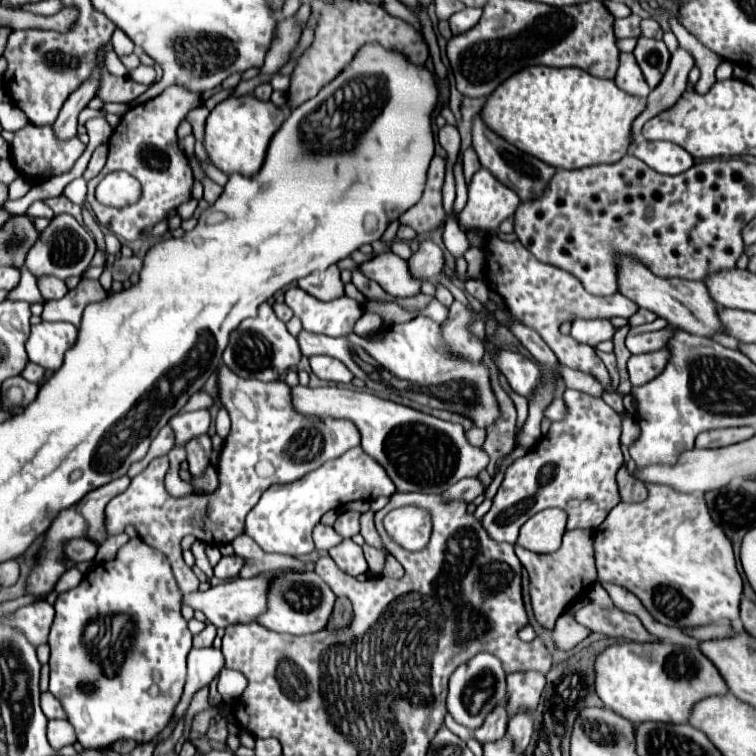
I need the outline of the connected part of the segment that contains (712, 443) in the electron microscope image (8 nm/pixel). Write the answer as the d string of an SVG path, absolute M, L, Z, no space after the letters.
M720 428L698 434L696 448L722 448L754 436L754 428Z

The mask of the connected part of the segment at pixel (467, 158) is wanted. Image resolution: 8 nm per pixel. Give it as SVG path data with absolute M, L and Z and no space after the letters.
M472 146L462 152L462 160L464 160L464 176L466 176L466 182L470 182L472 174L474 174L482 164L480 164L480 160L478 160L478 156L476 156L476 152L474 152Z

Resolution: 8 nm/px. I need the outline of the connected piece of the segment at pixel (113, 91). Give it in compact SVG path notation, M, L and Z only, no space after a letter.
M102 72L100 74L100 86L96 90L96 96L102 102L132 102L134 98L138 98L140 94L144 94L150 86L144 84L132 84L130 78L116 78L112 74Z

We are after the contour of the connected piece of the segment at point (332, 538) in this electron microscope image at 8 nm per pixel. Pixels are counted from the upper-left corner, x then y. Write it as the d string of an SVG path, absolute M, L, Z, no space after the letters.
M318 524L314 528L314 544L316 544L316 550L330 550L334 548L336 544L340 544L344 538L334 530L334 526L324 526L324 524Z

